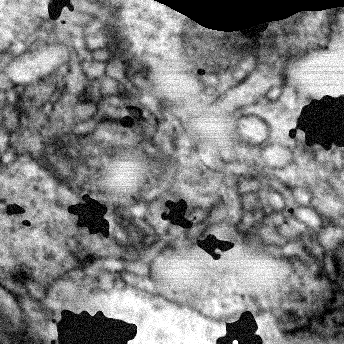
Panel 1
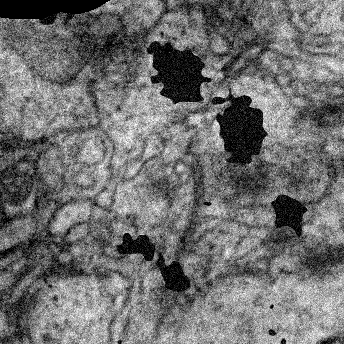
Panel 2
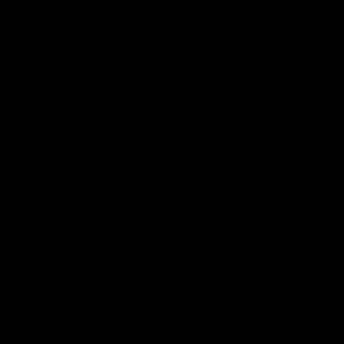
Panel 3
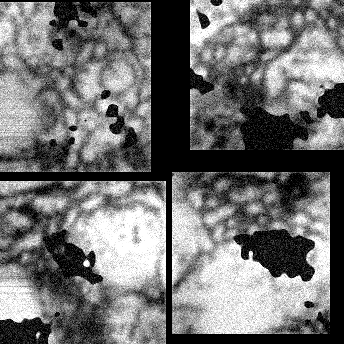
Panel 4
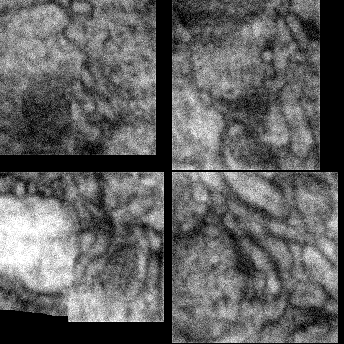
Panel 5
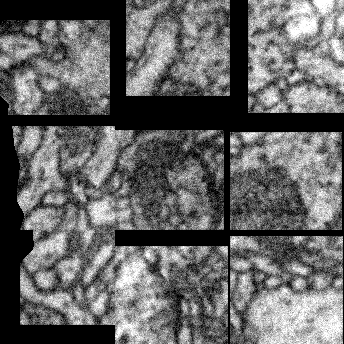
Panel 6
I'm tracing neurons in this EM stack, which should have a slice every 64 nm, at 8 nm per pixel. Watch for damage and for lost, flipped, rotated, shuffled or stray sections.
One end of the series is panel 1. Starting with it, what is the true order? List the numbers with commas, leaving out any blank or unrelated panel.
1, 4, 2, 5, 6

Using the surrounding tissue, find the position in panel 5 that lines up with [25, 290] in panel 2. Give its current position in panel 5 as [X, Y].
[248, 252]

